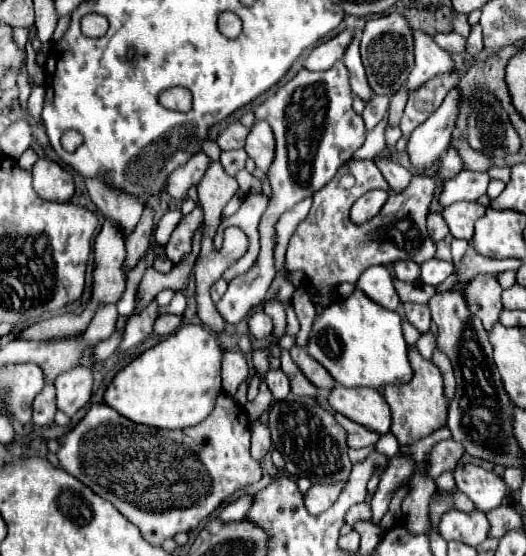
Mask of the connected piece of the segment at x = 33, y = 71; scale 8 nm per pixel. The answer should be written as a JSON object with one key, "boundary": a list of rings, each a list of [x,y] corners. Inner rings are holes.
{"boundary":[[[33,25],[32,30],[29,33],[27,44],[25,45],[25,51],[27,54],[27,74],[29,74],[29,78],[33,78],[33,82],[35,82],[37,86],[43,86],[43,80],[45,80],[45,74],[43,74],[43,66],[41,66],[41,64],[37,64],[37,60],[35,60],[37,52],[33,50],[31,43],[35,35],[36,27]]]}

